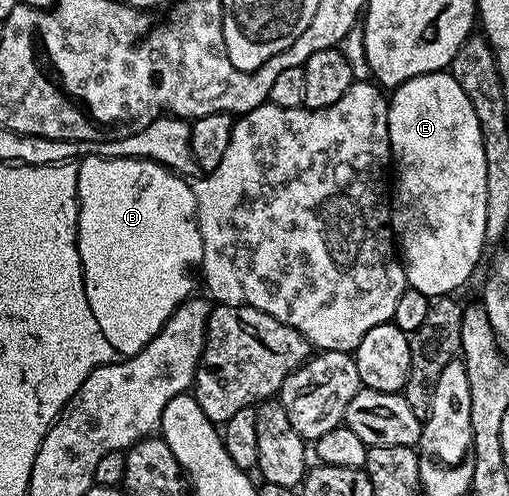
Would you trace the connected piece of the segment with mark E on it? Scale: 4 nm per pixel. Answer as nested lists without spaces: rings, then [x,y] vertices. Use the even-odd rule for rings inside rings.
[[[450,72],[438,74],[422,74],[413,80],[405,80],[400,86],[390,91],[387,104],[387,131],[393,159],[393,193],[391,199],[391,232],[395,235],[401,261],[407,272],[407,285],[412,290],[421,292],[427,298],[441,298],[456,293],[458,286],[463,286],[471,278],[479,257],[485,251],[485,144],[481,136],[481,124],[477,124],[477,112],[473,112],[473,104],[469,104],[469,96],[461,89],[461,84]]]

